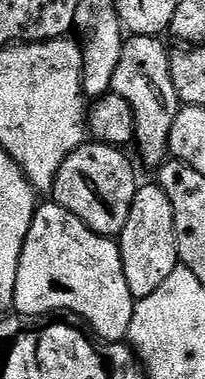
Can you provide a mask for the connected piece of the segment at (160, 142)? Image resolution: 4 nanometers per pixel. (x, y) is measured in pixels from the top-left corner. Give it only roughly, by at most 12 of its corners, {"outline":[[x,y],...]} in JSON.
{"outline":[[159,37],[123,41],[111,91],[132,108],[135,147],[161,167],[182,107]]}

